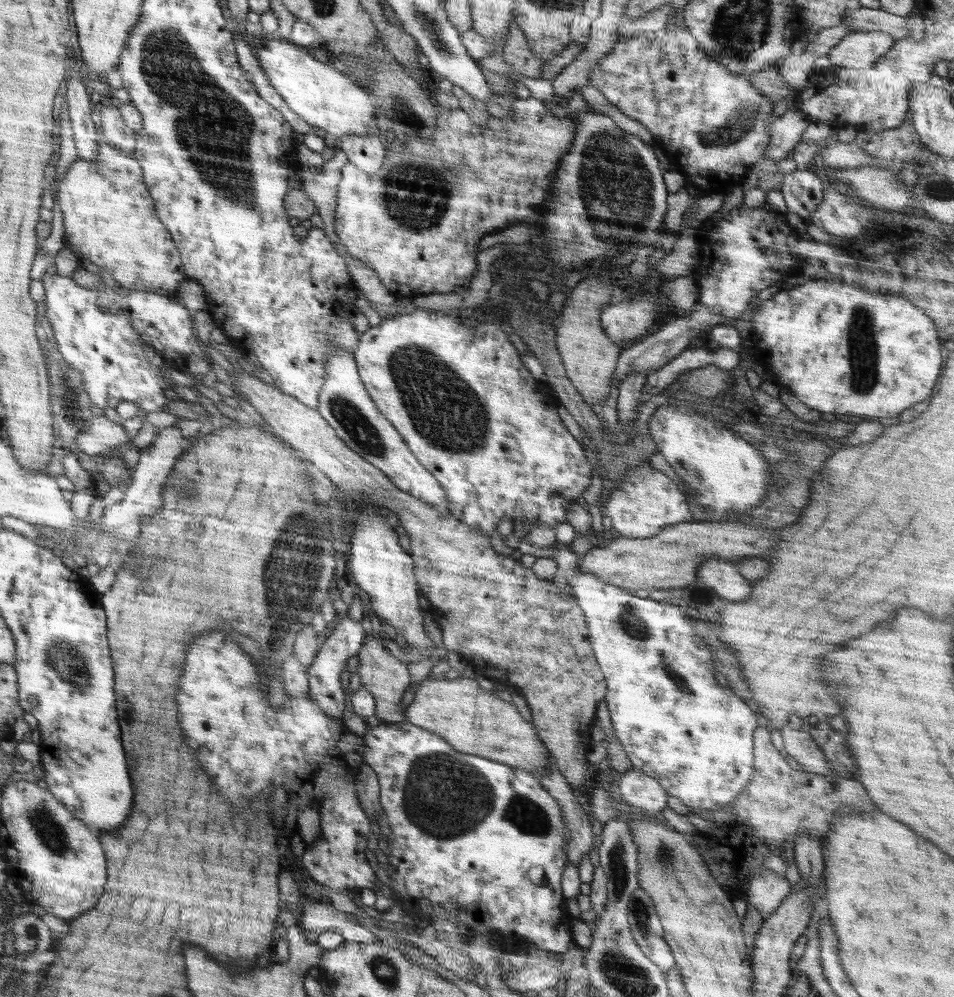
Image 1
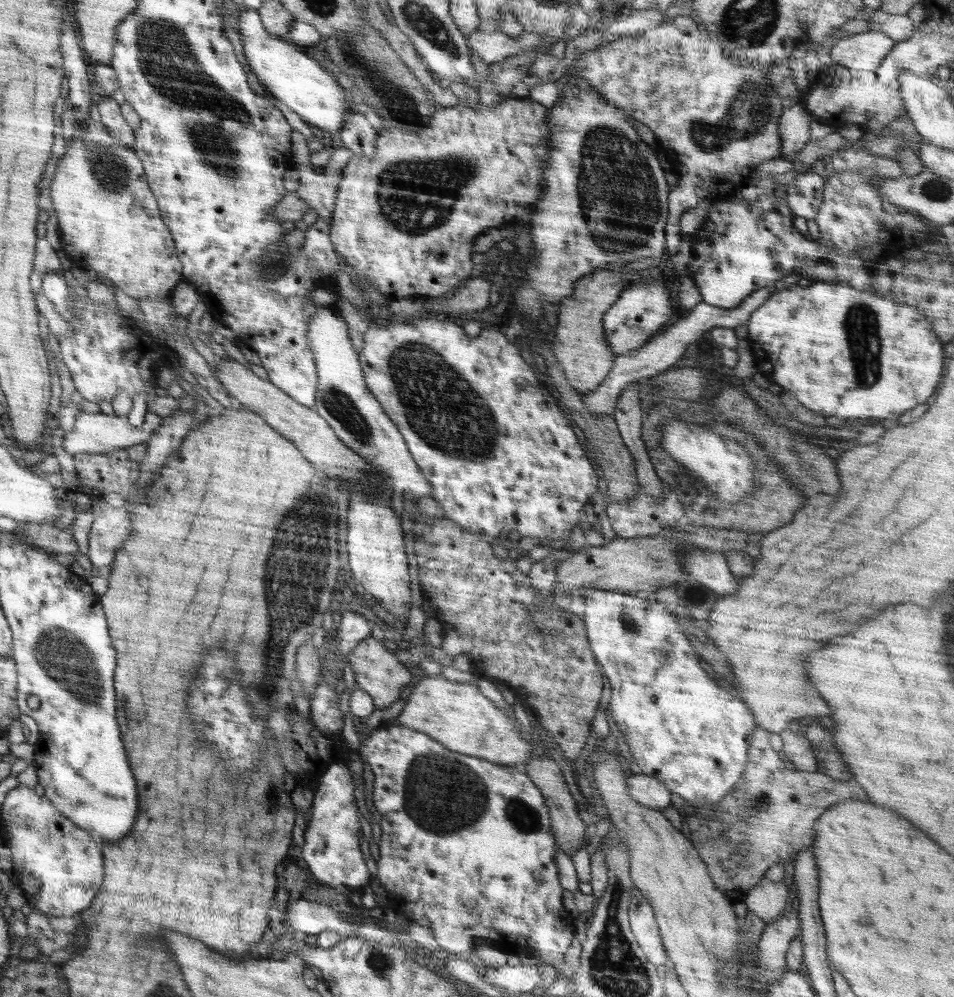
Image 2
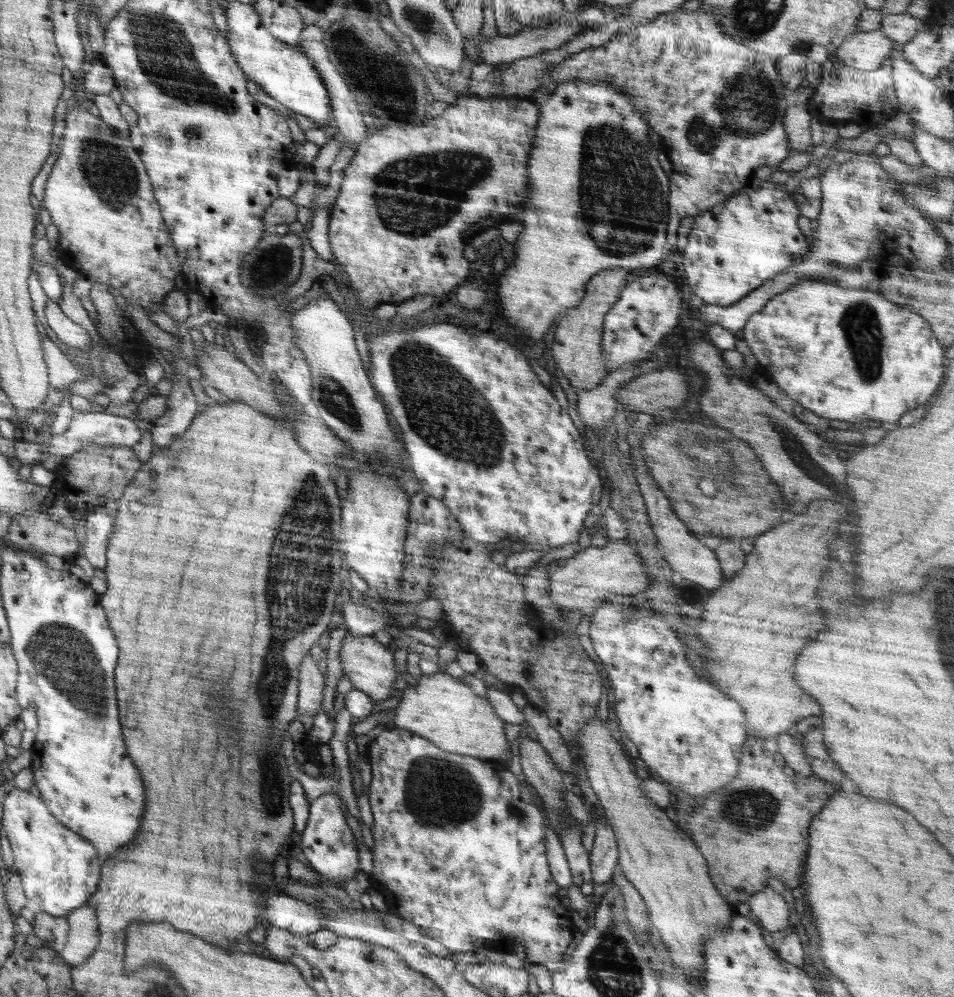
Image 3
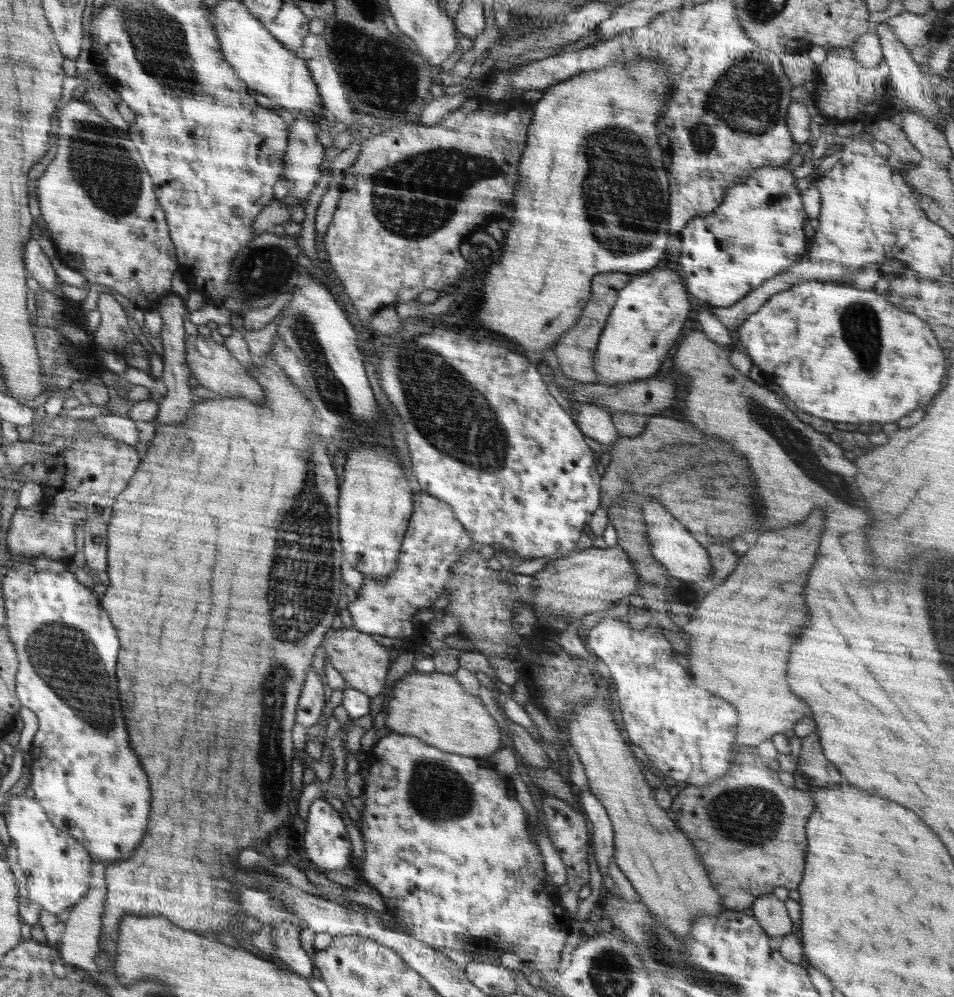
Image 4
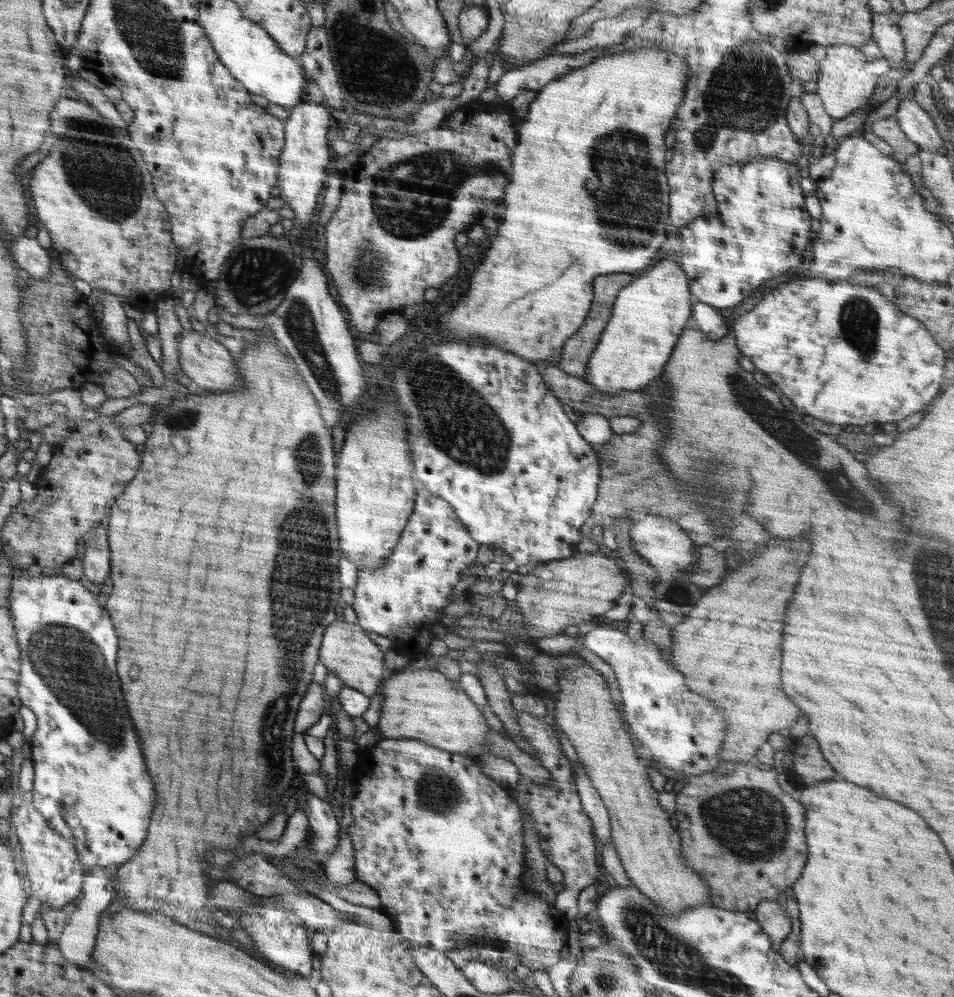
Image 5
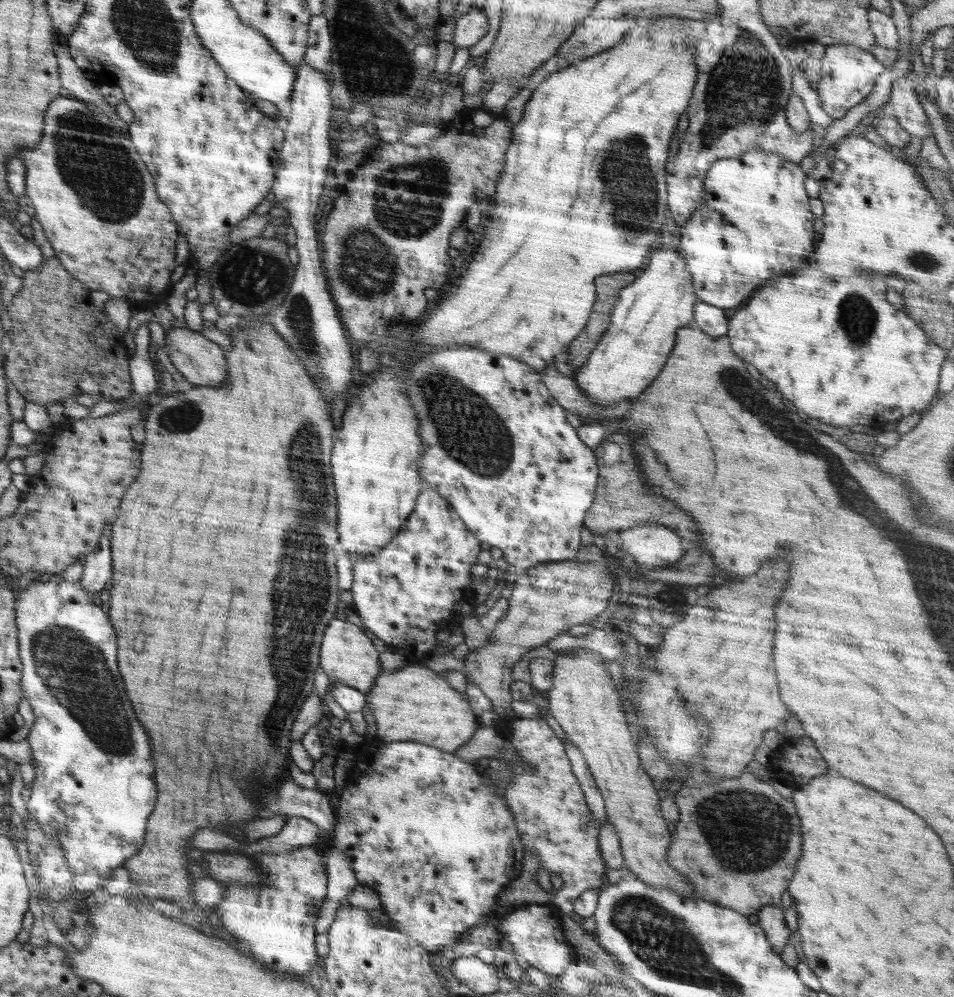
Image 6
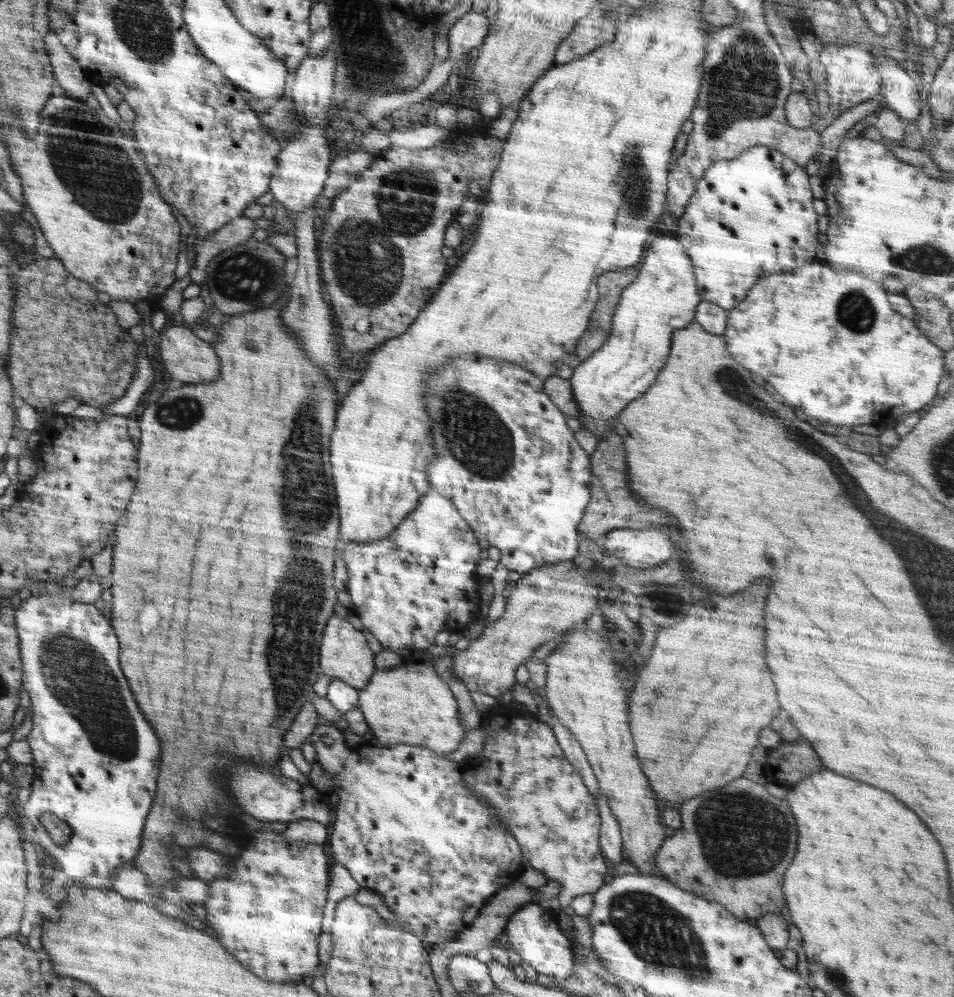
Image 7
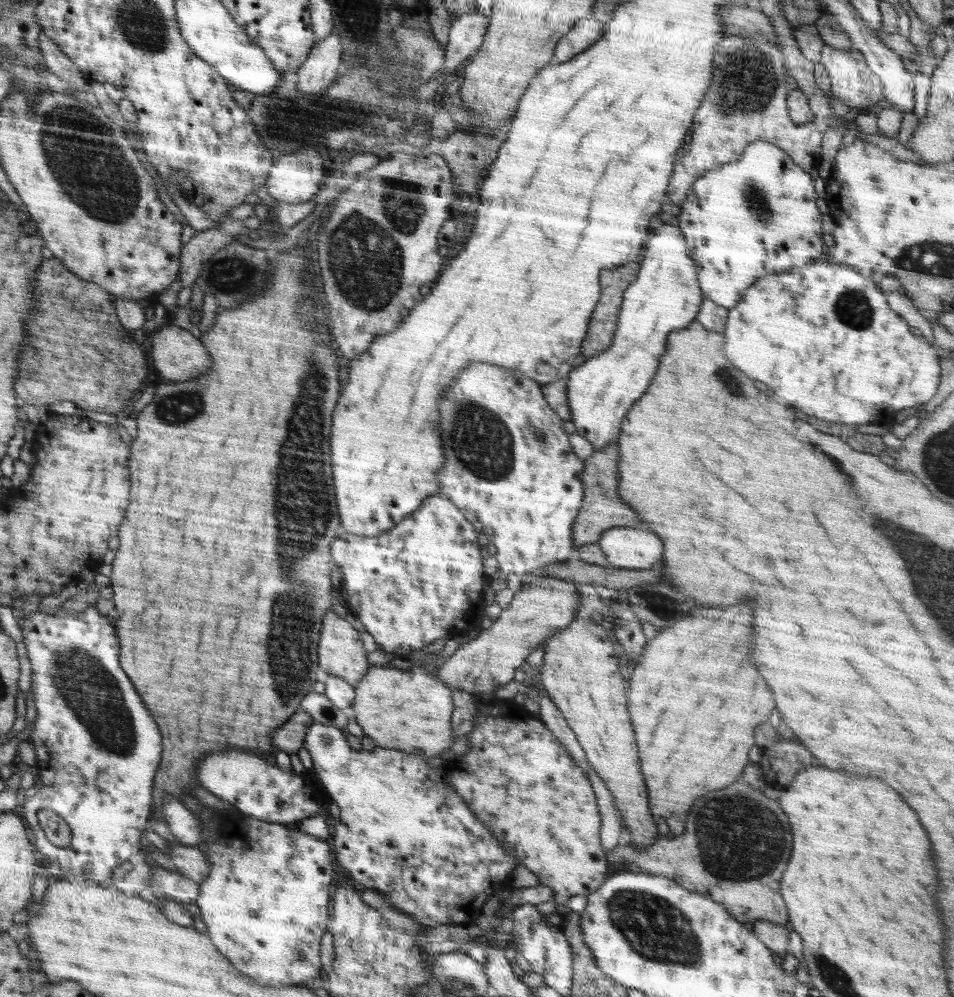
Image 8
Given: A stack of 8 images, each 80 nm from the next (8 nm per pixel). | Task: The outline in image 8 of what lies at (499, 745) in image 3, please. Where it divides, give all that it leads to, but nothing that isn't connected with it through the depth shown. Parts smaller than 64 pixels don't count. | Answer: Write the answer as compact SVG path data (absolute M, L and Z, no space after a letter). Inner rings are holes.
M415 664L411 670L403 671L372 665L354 687L356 698L349 713L377 747L401 749L432 758L452 744L452 689L426 671L426 666Z

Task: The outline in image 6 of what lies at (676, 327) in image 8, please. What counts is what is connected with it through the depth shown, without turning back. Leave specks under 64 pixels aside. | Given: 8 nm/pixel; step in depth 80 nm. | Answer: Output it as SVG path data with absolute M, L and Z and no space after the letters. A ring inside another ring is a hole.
M668 242L660 243L649 254L642 268L642 274L630 286L626 285L620 291L609 327L602 334L596 348L589 354L586 364L583 364L574 376L579 389L594 404L611 406L643 393L666 364L674 348L678 330L694 323L694 307L698 300L692 285L692 275L679 248L676 250Z

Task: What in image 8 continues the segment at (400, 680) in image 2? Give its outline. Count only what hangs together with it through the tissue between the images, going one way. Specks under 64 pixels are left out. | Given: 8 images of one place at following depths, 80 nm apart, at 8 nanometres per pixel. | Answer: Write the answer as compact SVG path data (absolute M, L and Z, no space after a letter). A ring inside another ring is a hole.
M332 610L324 618L320 656L323 675L343 678L352 687L371 668L360 632Z

